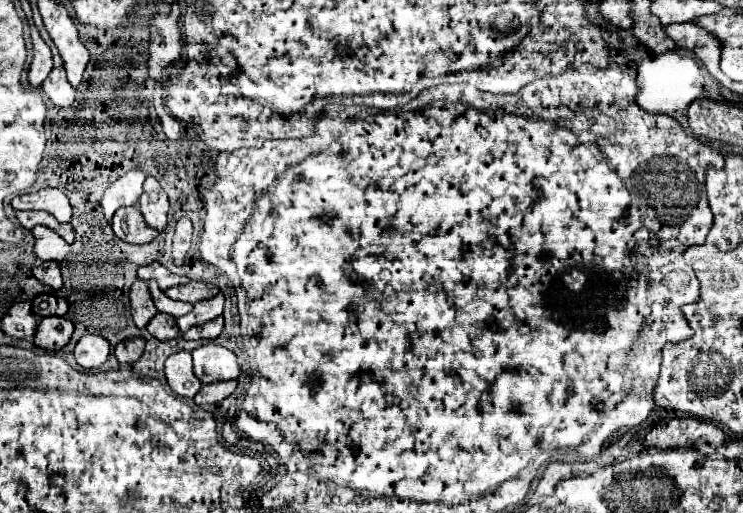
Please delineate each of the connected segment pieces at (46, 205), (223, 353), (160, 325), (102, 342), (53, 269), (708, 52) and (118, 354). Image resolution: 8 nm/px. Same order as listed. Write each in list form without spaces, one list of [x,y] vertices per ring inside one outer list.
[[[45,188],[39,192],[15,196],[11,206],[15,210],[45,210],[45,212],[53,214],[59,222],[69,222],[69,218],[71,218],[69,200],[57,188]]]
[[[205,344],[193,352],[195,376],[203,384],[213,384],[221,380],[237,380],[241,374],[237,356],[219,344]]]
[[[157,314],[153,316],[153,320],[147,324],[147,332],[161,340],[161,342],[167,342],[167,340],[175,340],[181,336],[179,328],[177,328],[177,320],[169,314]]]
[[[87,334],[77,342],[73,354],[81,368],[91,370],[91,368],[99,368],[101,364],[105,364],[109,352],[111,352],[109,340],[105,340],[103,336],[97,336],[97,334]]]
[[[45,262],[41,266],[35,266],[33,276],[53,290],[59,290],[63,286],[63,278],[61,278],[61,270],[57,262]]]
[[[683,22],[683,24],[669,24],[669,26],[665,26],[665,32],[677,44],[677,48],[693,50],[695,56],[699,56],[703,60],[703,66],[717,80],[723,78],[723,74],[719,70],[721,46],[717,46],[717,40],[713,40],[713,36],[709,36],[703,28],[699,28],[693,22]]]
[[[129,338],[129,340],[123,340],[121,344],[115,346],[115,358],[121,362],[121,364],[133,364],[135,360],[141,358],[145,350],[145,338]]]

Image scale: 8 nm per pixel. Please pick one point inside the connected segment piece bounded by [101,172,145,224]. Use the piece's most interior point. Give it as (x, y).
(125, 192)

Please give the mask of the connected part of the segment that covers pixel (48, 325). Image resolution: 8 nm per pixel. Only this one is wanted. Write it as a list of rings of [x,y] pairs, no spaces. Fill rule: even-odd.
[[[49,316],[43,318],[35,330],[35,346],[45,348],[45,350],[61,350],[73,334],[73,322],[67,318],[59,316]]]

